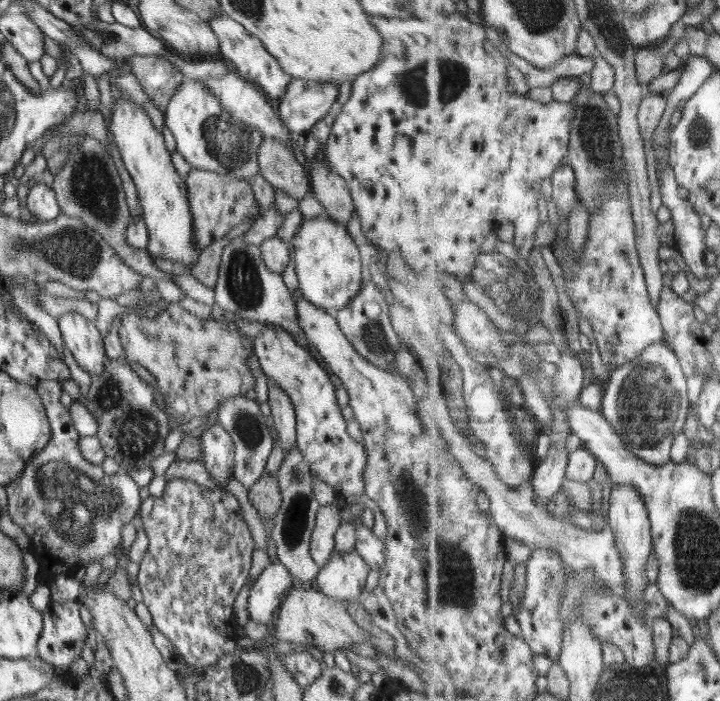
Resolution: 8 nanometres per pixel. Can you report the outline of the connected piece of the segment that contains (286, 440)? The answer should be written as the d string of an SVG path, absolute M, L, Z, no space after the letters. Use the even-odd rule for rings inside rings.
M269 387L268 396L267 403L270 405L272 420L280 437L283 453L286 455L287 450L297 444L294 406L286 392L278 387Z

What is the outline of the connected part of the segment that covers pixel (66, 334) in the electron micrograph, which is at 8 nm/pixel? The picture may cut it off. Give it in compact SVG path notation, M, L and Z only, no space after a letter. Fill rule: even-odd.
M67 312L58 319L63 344L76 359L78 366L92 378L104 373L107 362L104 339L94 321L77 312Z

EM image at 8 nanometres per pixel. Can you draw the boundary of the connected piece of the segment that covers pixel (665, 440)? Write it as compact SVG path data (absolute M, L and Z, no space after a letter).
M665 342L650 346L637 360L615 370L608 382L601 412L616 427L628 448L650 464L673 461L676 439L687 432L689 378L680 356Z

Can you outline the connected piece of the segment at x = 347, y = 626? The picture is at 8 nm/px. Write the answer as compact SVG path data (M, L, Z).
M295 583L290 588L290 593L281 602L274 623L277 640L315 646L322 652L333 652L338 648L348 651L353 644L362 644L368 638L368 632L362 630L352 620L352 616L347 611L346 603L322 594L315 586L301 586Z

